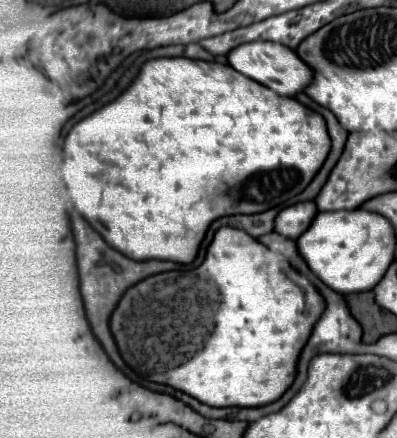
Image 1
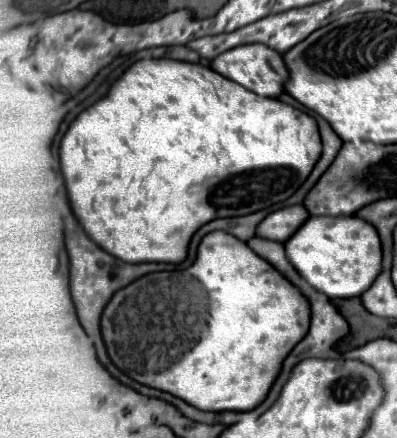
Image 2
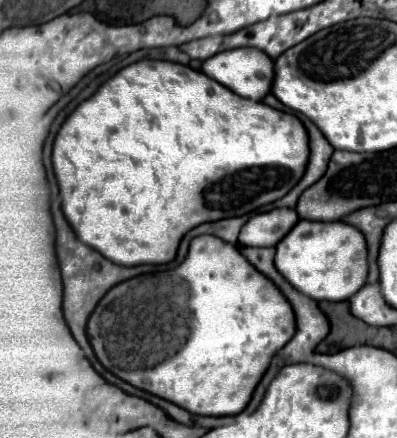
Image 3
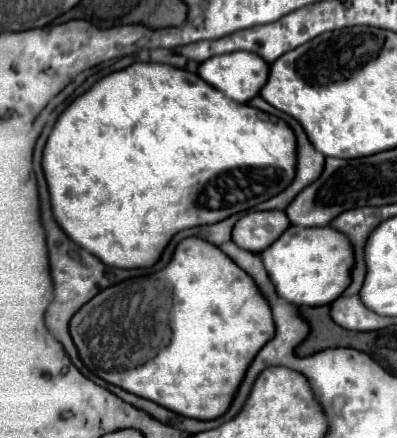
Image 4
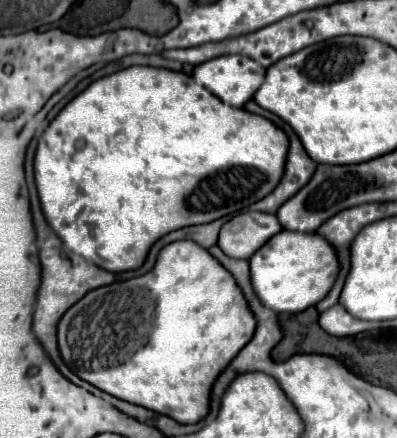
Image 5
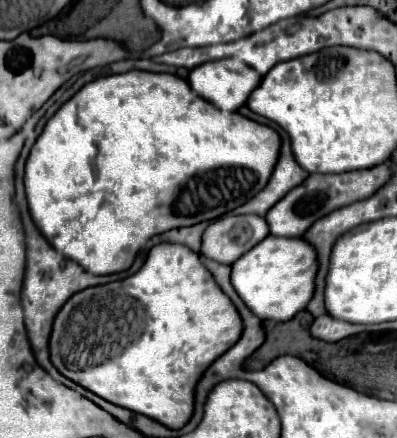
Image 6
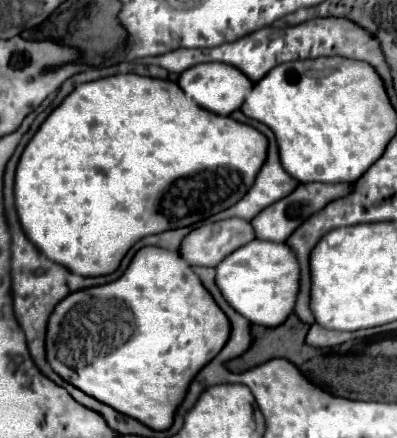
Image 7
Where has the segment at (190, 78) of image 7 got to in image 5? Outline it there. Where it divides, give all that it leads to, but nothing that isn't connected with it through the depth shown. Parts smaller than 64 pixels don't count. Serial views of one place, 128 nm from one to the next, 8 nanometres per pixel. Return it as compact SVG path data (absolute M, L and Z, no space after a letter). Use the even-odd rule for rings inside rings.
M220 56L194 68L194 80L218 96L222 102L242 108L260 84L264 82L266 68L260 68L248 56Z

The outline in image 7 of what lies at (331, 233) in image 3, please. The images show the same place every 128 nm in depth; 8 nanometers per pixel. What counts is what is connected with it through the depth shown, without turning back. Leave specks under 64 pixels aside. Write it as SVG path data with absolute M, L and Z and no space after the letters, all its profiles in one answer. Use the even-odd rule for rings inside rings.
M252 240L216 266L216 284L224 298L252 324L280 326L294 310L300 288L300 266L288 244Z

